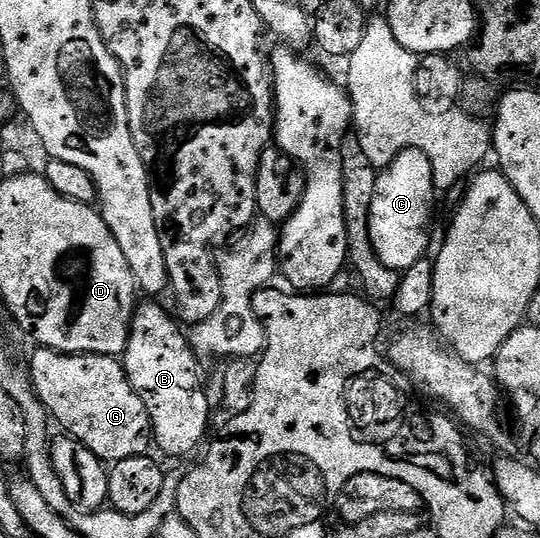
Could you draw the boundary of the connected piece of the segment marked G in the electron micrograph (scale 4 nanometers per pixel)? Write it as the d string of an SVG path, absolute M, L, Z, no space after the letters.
M39 347L31 355L29 370L31 383L35 386L37 397L47 407L48 416L54 422L56 419L67 430L64 432L70 438L88 447L98 459L112 464L129 457L148 454L153 443L151 418L145 409L145 401L141 401L141 397L133 389L118 358L109 355L66 355L63 351Z

